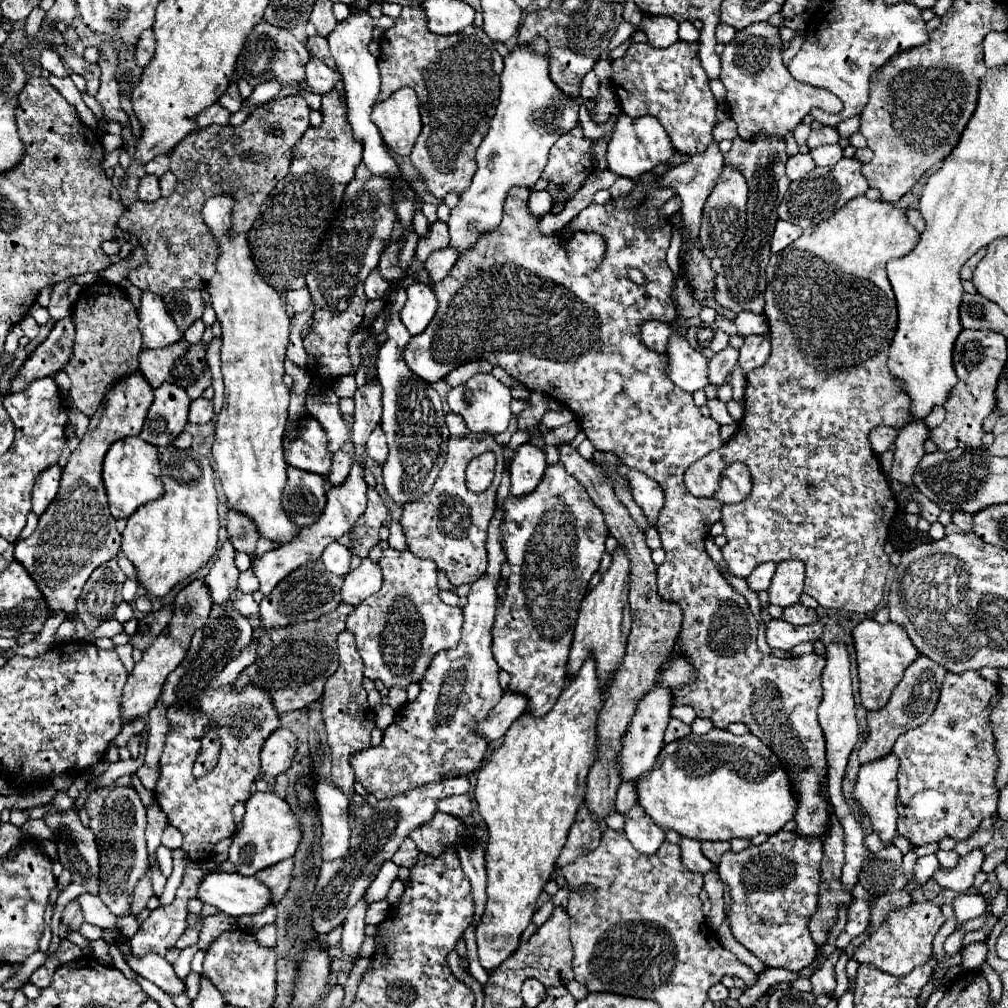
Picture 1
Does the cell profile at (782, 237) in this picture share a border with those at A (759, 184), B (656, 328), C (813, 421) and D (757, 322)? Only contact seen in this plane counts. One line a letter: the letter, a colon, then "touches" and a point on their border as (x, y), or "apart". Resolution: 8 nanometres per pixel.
A: touches (772, 235)
B: apart
C: touches (790, 244)
D: apart

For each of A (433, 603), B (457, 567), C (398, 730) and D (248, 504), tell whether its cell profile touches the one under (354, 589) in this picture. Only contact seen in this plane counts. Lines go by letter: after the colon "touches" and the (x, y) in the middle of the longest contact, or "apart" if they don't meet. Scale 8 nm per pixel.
A: touches (378, 590)
B: apart
C: apart
D: apart

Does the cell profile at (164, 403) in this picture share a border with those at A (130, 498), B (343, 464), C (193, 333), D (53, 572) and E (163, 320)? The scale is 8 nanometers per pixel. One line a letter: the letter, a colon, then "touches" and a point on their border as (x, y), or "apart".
A: touches (148, 442)
B: apart
C: apart
D: touches (147, 411)
E: apart

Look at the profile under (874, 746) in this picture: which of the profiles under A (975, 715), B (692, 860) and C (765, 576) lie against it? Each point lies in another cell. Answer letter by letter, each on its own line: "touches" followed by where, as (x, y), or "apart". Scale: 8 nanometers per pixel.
A: touches (927, 719)
B: apart
C: apart

